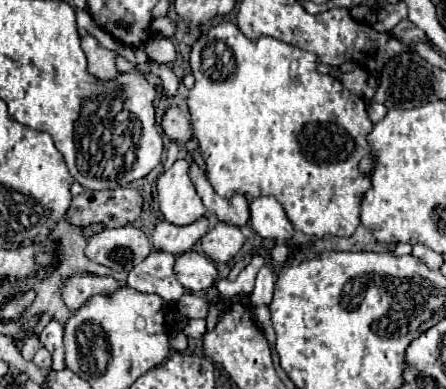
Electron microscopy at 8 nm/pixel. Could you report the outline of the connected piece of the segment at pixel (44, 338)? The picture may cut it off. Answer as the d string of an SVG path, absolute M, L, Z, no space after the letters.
M51 320L43 328L43 332L39 334L39 340L53 356L53 366L51 368L55 368L55 372L63 370L65 368L65 362L63 362L63 326L59 322Z

